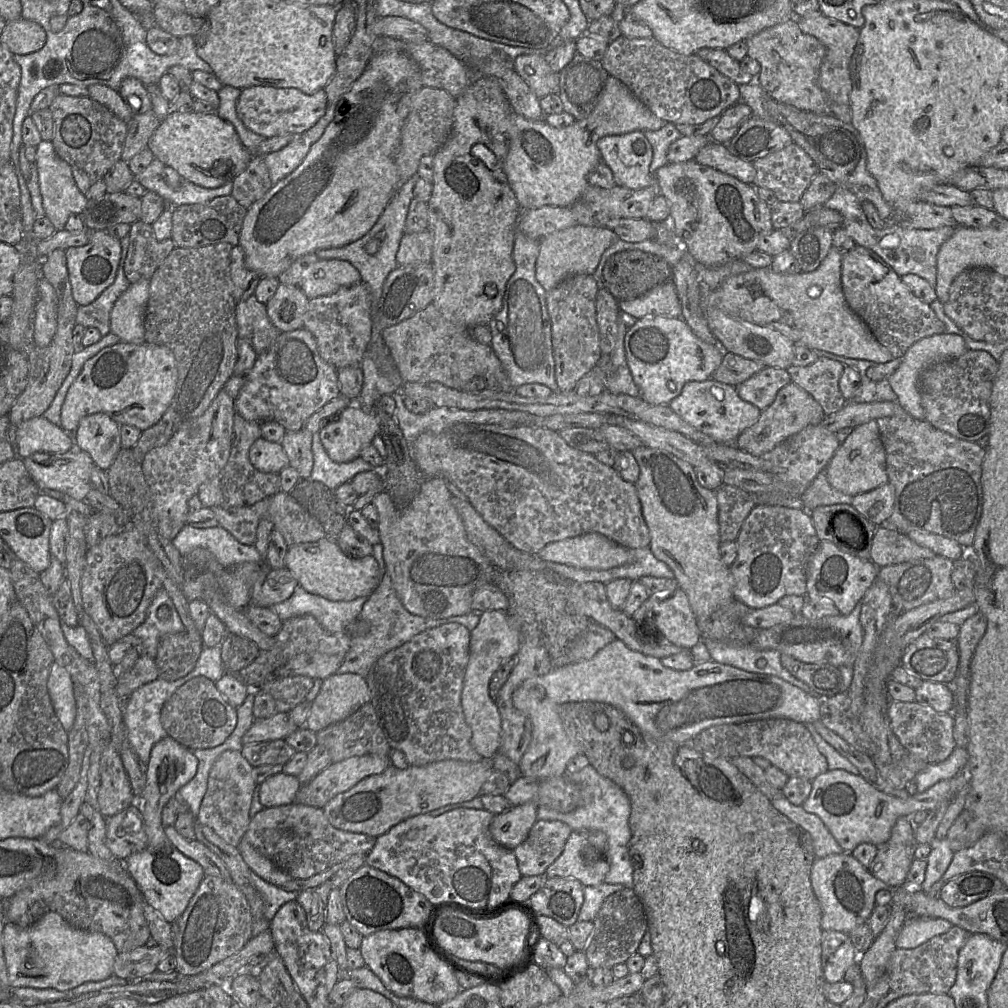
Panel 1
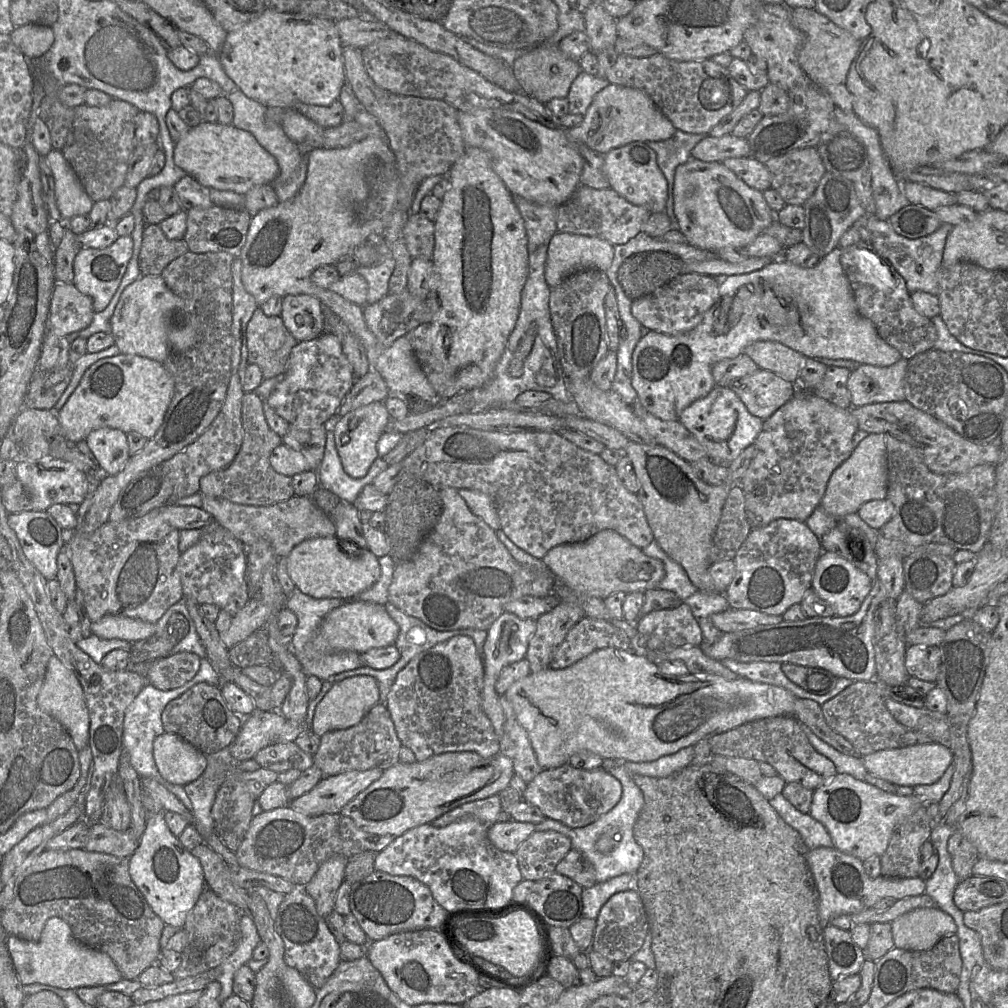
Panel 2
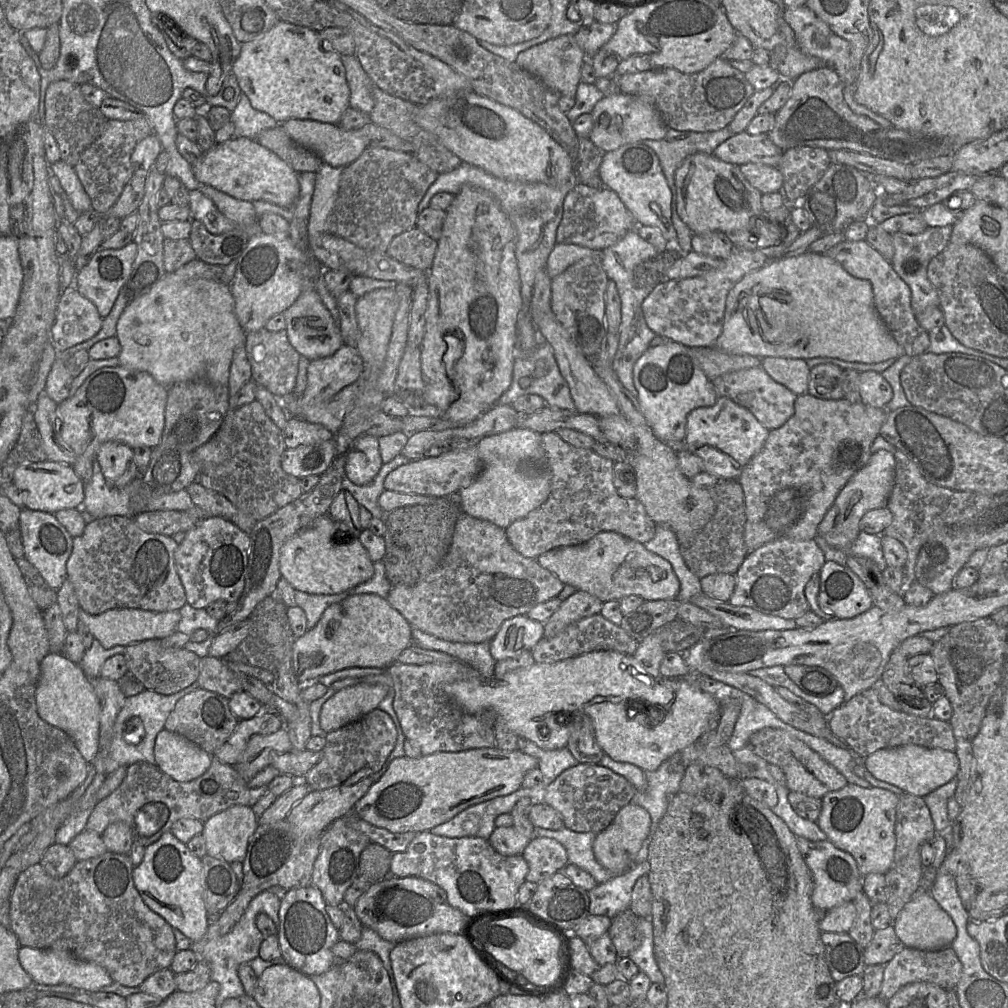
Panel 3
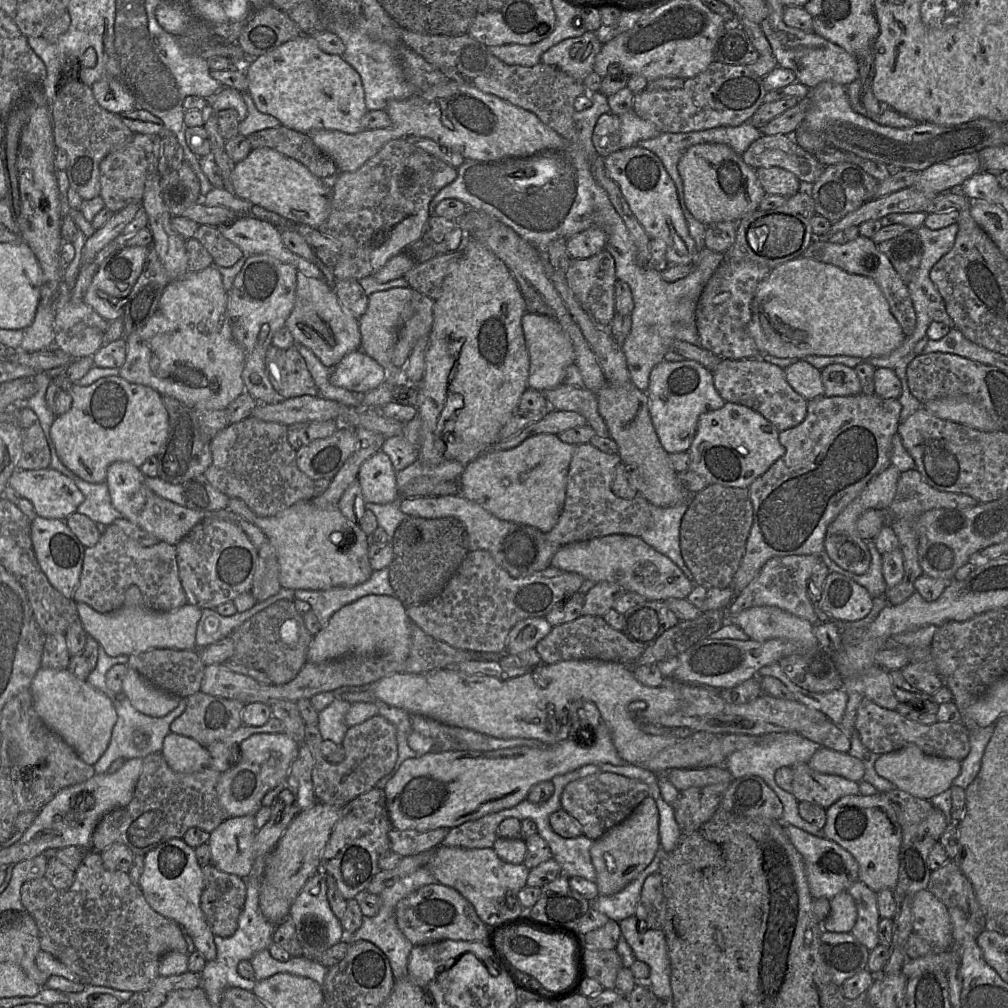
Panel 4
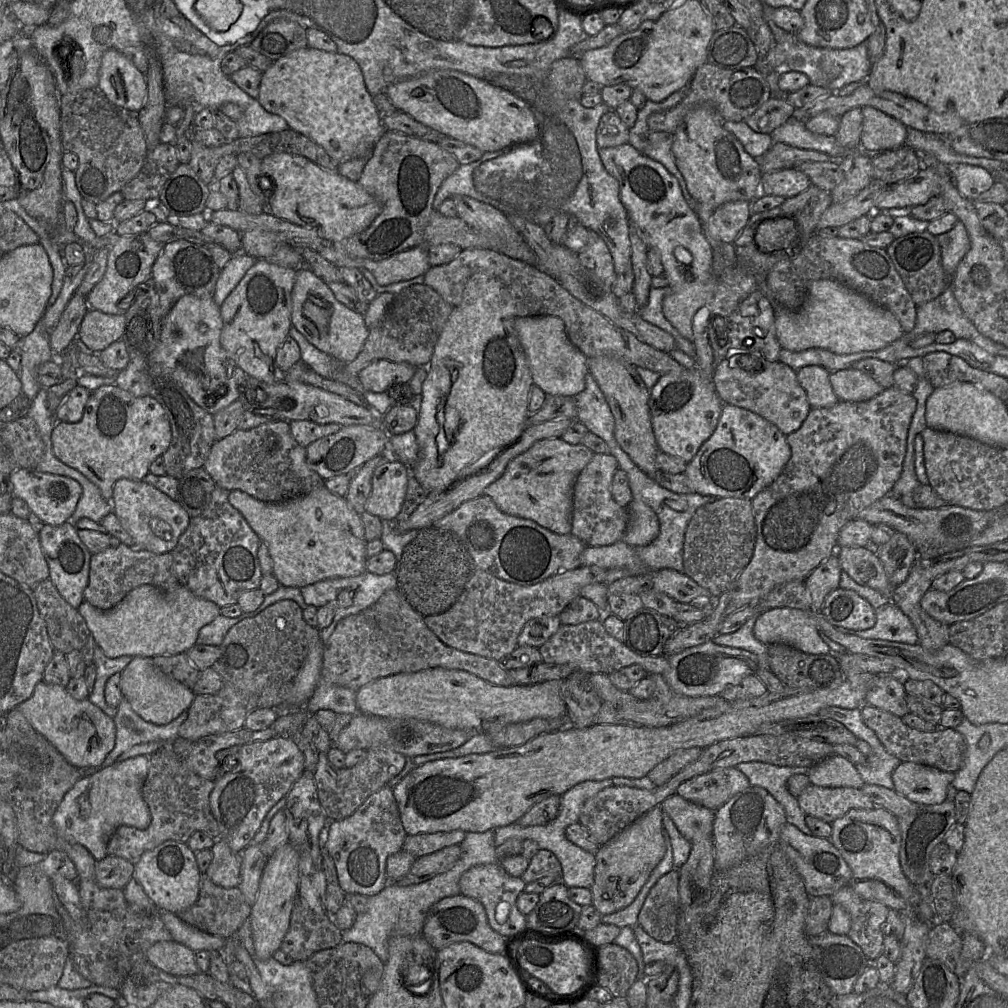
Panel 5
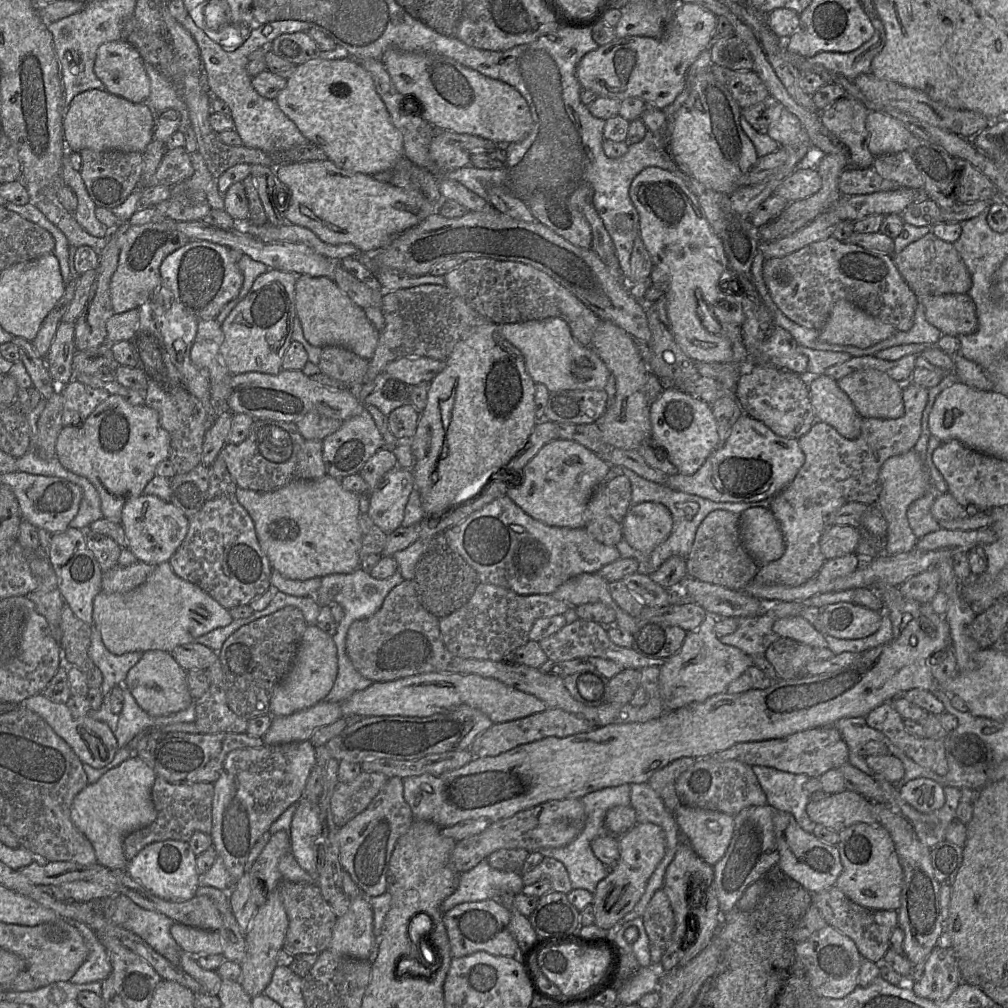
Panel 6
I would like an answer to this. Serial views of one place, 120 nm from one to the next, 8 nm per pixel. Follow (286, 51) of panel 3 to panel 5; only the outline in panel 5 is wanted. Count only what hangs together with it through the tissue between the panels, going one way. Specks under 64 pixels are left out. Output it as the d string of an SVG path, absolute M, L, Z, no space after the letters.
M305 47L273 61L262 73L257 100L266 111L281 116L289 128L324 148L337 164L354 158L370 157L374 145L386 131L359 65L350 56L339 52Z

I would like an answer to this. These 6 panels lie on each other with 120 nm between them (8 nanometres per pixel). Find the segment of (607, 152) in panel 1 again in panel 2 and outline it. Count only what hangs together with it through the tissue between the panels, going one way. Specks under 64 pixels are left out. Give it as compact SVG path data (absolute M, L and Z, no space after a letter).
M631 142L606 153L604 172L610 187L631 204L646 207L650 213L665 211L667 181L657 165L655 152L645 142Z

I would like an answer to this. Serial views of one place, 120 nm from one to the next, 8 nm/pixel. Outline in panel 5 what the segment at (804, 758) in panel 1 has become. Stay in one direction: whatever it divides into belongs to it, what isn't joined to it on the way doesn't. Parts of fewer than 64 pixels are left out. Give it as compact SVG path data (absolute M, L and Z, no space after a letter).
M810 783L797 800L806 815L830 824L852 809L876 808L862 789L852 787L820 787Z

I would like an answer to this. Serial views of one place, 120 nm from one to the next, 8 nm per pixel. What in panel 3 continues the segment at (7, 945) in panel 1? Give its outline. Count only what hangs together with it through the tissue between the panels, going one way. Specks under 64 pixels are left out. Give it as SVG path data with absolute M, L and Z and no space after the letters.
M56 941L46 949L20 946L17 955L20 965L35 983L66 984L90 993L100 991L102 987L113 983L112 978L103 967L76 958L68 950L64 941Z

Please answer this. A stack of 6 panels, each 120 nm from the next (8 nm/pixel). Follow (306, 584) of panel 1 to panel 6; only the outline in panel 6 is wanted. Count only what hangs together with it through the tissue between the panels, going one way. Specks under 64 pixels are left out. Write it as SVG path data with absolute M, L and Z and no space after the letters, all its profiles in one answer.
M328 475L316 480L296 479L270 492L237 487L235 494L254 523L259 545L272 569L284 577L307 580L334 573L347 574L360 567L362 533L358 522L359 496L345 490L340 479Z

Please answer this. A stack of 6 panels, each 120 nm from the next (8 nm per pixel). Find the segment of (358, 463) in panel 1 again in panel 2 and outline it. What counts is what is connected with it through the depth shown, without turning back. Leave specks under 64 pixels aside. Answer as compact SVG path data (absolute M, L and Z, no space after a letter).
M331 431L327 432L327 439L321 463L317 470L319 485L336 494L341 500L354 503L362 489L372 484L376 476L386 470L389 465L377 458L370 466L363 478L352 478L347 475L338 456L335 439Z

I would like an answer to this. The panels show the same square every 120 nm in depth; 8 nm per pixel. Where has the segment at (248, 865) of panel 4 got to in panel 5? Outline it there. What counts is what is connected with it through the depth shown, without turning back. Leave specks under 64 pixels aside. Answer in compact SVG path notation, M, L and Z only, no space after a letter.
M221 838L214 841L211 852L212 860L206 876L223 888L237 887L240 882L241 854L233 852Z

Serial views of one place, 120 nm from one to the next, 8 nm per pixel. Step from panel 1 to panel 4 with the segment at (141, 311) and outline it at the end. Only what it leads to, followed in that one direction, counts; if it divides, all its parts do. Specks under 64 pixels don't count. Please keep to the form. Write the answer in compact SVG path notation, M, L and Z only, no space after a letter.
M211 265L200 271L189 271L180 279L170 281L164 288L161 295L159 306L154 315L146 322L145 325L136 329L134 332L127 335L125 341L127 343L126 359L123 366L119 369L119 376L130 383L149 386L159 392L161 395L174 397L193 409L205 410L224 410L229 404L236 399L245 390L245 385L242 379L242 371L245 364L245 356L243 349L235 342L231 328L227 318L228 291L225 290L222 283L222 276L215 265Z

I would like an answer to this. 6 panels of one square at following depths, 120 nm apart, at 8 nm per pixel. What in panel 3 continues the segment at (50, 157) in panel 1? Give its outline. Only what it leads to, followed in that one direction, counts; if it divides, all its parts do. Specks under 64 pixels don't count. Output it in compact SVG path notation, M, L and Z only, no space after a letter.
M61 159L50 164L50 168L58 177L71 205L77 212L84 213L93 209L91 199L73 167Z

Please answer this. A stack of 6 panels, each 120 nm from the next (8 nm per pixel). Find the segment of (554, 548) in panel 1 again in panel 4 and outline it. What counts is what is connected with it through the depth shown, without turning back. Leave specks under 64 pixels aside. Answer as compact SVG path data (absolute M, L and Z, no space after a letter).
M611 534L587 541L563 545L551 560L551 566L574 572L595 583L610 582L643 596L646 601L687 599L696 585L667 556L646 544L639 536Z

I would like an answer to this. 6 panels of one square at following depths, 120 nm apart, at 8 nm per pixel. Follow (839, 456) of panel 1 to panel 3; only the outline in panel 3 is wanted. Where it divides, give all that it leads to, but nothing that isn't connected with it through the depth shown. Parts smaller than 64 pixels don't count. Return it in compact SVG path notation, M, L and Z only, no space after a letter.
M887 450L873 452L869 462L841 489L818 526L818 535L836 548L849 553L860 532L860 520L869 510L887 506L895 477L895 459Z

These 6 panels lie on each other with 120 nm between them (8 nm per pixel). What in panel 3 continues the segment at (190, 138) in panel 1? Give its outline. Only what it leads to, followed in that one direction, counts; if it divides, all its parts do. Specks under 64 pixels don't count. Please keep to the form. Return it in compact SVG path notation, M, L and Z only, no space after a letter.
M235 137L224 143L217 143L191 166L200 183L242 200L266 201L288 208L300 193L299 173L277 154L248 137Z

